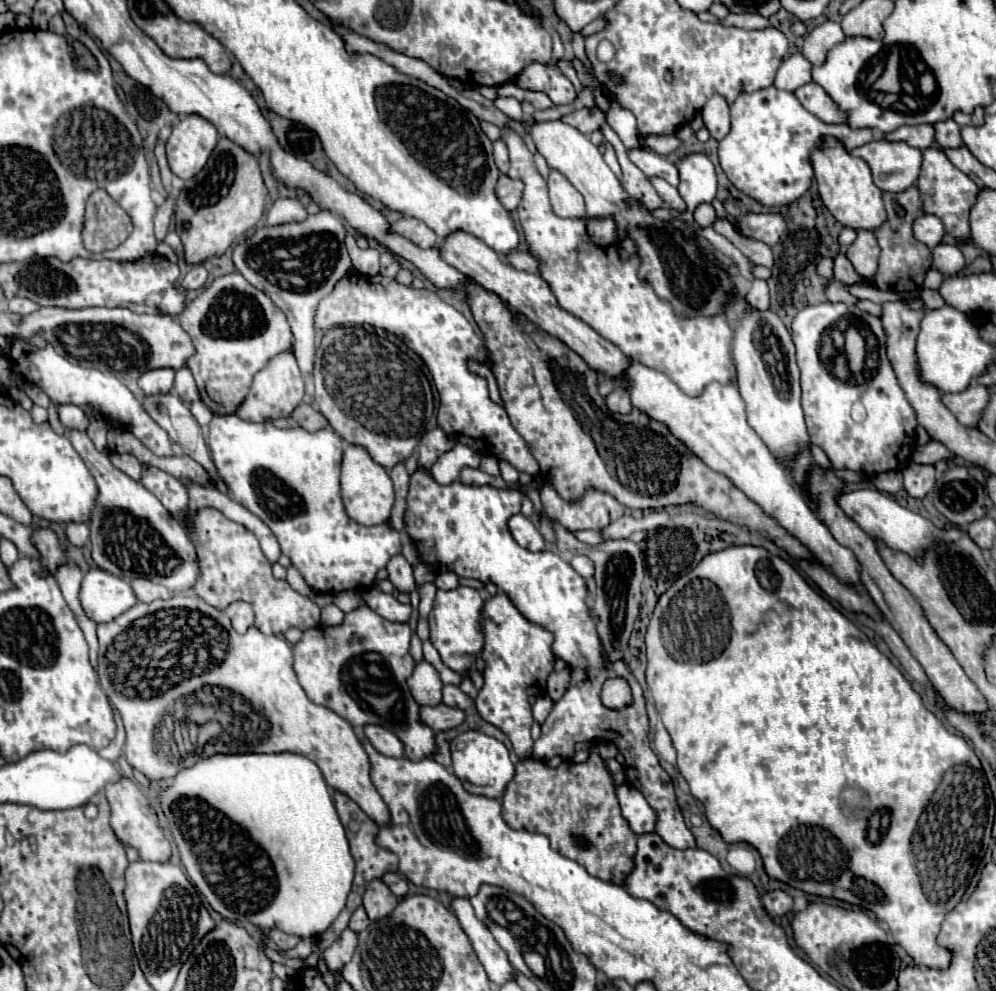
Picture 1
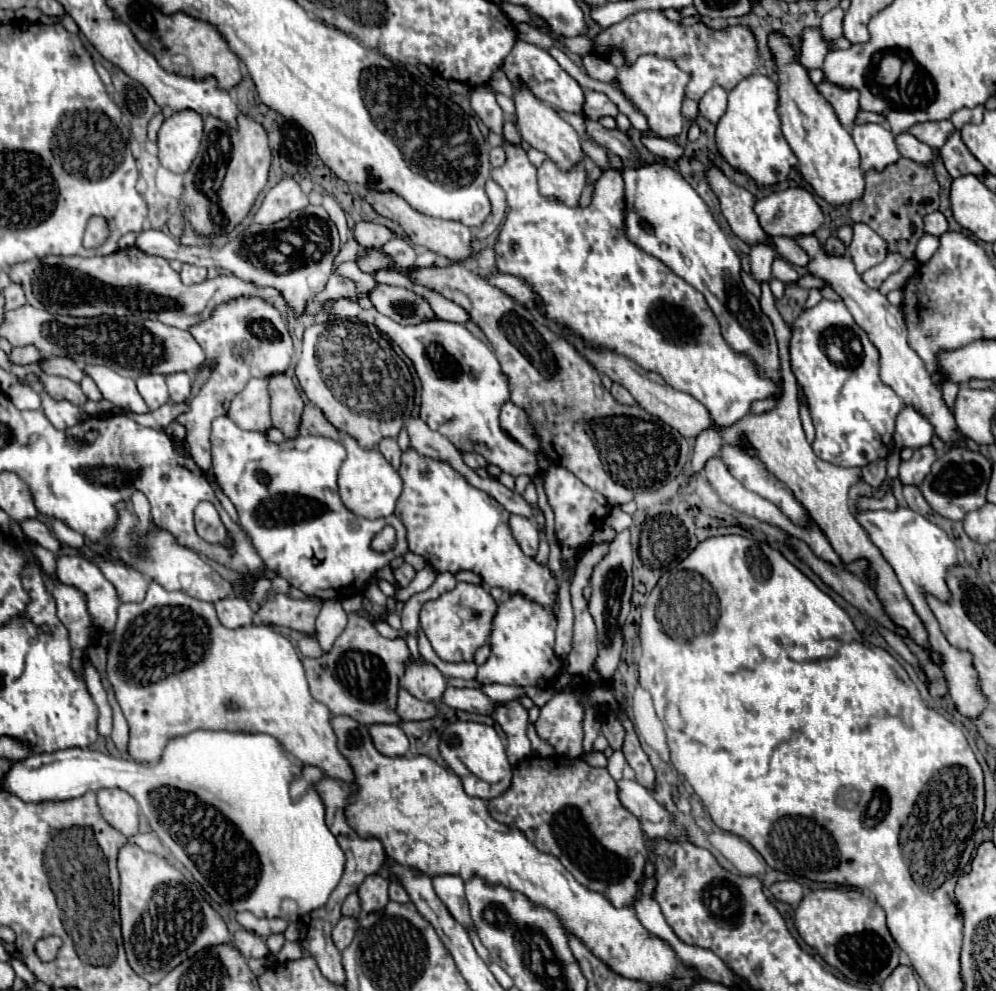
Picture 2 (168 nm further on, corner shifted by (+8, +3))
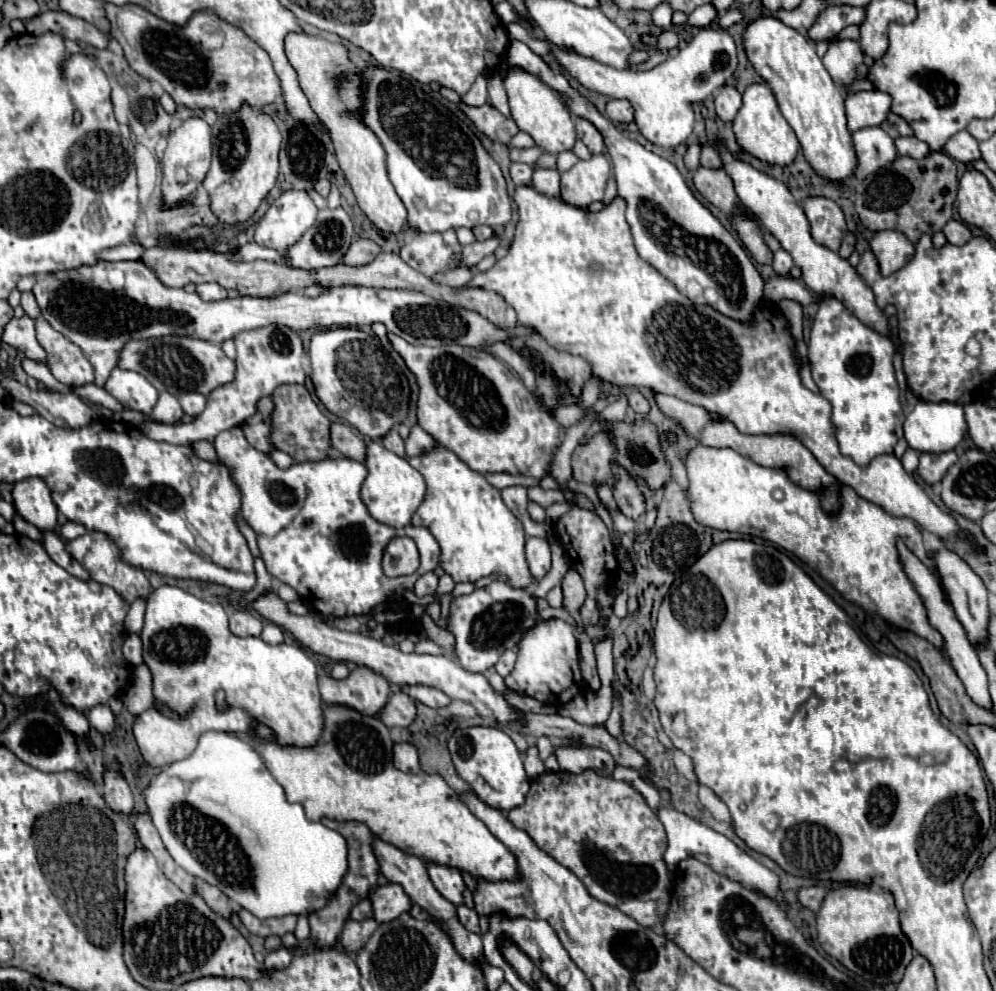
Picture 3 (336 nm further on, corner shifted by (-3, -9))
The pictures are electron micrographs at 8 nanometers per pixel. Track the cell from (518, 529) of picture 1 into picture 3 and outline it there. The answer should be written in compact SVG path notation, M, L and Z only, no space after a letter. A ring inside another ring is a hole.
M526 537L526 559L530 565L530 573L536 581L542 581L542 577L550 569L550 545L546 539L540 537Z

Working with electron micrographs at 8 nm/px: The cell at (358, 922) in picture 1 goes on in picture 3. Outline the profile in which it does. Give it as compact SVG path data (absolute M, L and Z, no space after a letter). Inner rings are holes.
M370 899L360 901L360 903L352 909L352 913L350 913L350 919L354 919L354 921L364 921L364 919L370 919L370 917L372 917L372 905L370 905Z

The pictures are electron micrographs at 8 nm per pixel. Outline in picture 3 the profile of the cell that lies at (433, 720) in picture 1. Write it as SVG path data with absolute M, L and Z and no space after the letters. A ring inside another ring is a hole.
M394 691L388 705L380 713L380 721L388 727L408 727L416 719L416 703L402 691Z

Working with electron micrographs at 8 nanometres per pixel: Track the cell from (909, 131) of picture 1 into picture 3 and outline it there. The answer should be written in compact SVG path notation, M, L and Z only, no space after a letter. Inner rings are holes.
M960 131L960 133L952 135L948 139L948 143L942 147L942 151L948 157L952 157L954 161L960 161L960 163L968 163L968 161L980 159L978 141L968 131Z

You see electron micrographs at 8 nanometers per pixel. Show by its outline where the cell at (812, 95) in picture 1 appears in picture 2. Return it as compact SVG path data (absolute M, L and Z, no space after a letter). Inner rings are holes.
M819 83L817 87L829 99L829 103L833 105L841 125L845 129L851 129L853 121L859 113L859 93L857 93L857 89L841 89L839 85L833 85L833 83Z

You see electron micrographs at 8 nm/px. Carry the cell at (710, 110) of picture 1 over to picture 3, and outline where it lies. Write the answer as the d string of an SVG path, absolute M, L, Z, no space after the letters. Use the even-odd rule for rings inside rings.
M724 85L718 93L716 93L716 99L714 99L714 105L716 105L716 115L730 123L736 119L740 107L742 107L742 93L732 87L732 85Z

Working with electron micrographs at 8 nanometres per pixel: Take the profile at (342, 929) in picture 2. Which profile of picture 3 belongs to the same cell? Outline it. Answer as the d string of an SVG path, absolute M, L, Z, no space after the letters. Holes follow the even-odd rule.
M368 919L368 921L348 921L344 925L344 933L340 937L340 943L342 947L348 951L348 953L356 953L364 947L364 943L370 939L370 935L374 933L374 929L378 927L378 923L374 919Z

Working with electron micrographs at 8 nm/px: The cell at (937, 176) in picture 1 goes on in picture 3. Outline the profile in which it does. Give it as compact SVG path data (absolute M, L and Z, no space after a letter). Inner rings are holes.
M898 137L896 149L898 149L898 155L912 157L912 159L924 159L930 155L930 147L916 137Z

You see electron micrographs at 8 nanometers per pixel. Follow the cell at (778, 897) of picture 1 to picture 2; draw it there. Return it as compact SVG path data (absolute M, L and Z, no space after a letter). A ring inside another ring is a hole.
M781 881L781 883L775 883L771 887L771 893L783 903L789 903L789 905L795 903L797 905L803 899L803 885L797 881Z

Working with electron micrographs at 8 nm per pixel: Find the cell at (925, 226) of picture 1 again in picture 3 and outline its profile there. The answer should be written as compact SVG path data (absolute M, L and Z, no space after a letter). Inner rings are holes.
M950 219L948 225L944 225L942 233L946 235L946 241L952 243L952 245L964 245L964 243L972 237L972 235L970 235L970 229L968 229L964 223L954 221L954 219Z

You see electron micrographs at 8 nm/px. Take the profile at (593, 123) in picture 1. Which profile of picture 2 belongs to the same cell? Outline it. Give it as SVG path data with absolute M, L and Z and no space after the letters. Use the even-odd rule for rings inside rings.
M587 91L585 93L585 115L589 119L597 121L603 115L615 117L617 113L619 113L617 105L605 93L597 93L597 91Z

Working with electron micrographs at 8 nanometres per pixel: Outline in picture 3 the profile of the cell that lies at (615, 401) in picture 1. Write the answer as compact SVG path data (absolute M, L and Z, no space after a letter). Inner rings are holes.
M632 391L630 395L628 395L628 405L636 411L636 413L648 413L650 411L650 403L648 403L648 399L640 393L640 391Z

